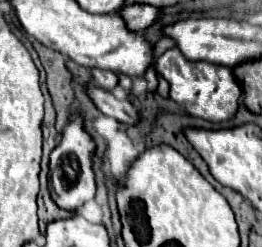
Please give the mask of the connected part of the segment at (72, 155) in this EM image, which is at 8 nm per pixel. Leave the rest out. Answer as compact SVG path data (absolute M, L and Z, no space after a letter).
M76 111L68 117L68 125L62 131L62 141L60 145L50 153L50 191L52 199L68 211L76 211L82 207L86 201L94 199L96 193L96 179L94 179L94 169L92 169L92 157L94 157L96 143L92 135L84 129L84 119Z

